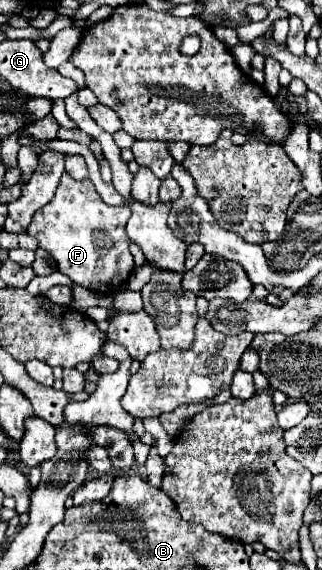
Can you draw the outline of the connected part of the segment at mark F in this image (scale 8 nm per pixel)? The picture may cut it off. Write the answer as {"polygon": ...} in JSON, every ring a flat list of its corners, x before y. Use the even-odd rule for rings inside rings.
{"polygon":[[65,173,53,201,33,215,27,233,39,241,39,247,55,259,57,269,71,281,101,295,113,295,135,267,129,239,125,237,129,215,131,209,127,205,107,205,95,191,91,179,77,181]]}

